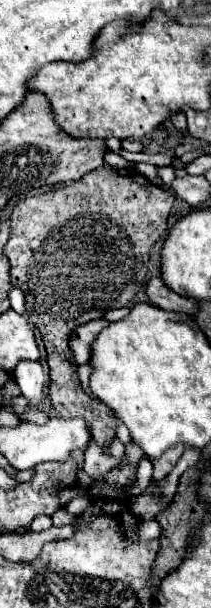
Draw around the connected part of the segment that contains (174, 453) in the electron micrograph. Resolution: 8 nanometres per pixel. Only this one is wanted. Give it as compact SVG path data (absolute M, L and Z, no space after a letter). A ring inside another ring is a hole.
M177 445L177 447L171 447L169 451L165 451L157 461L153 461L153 467L155 467L153 469L153 479L155 481L163 479L173 469L173 465L181 457L181 453L183 453L183 445Z

